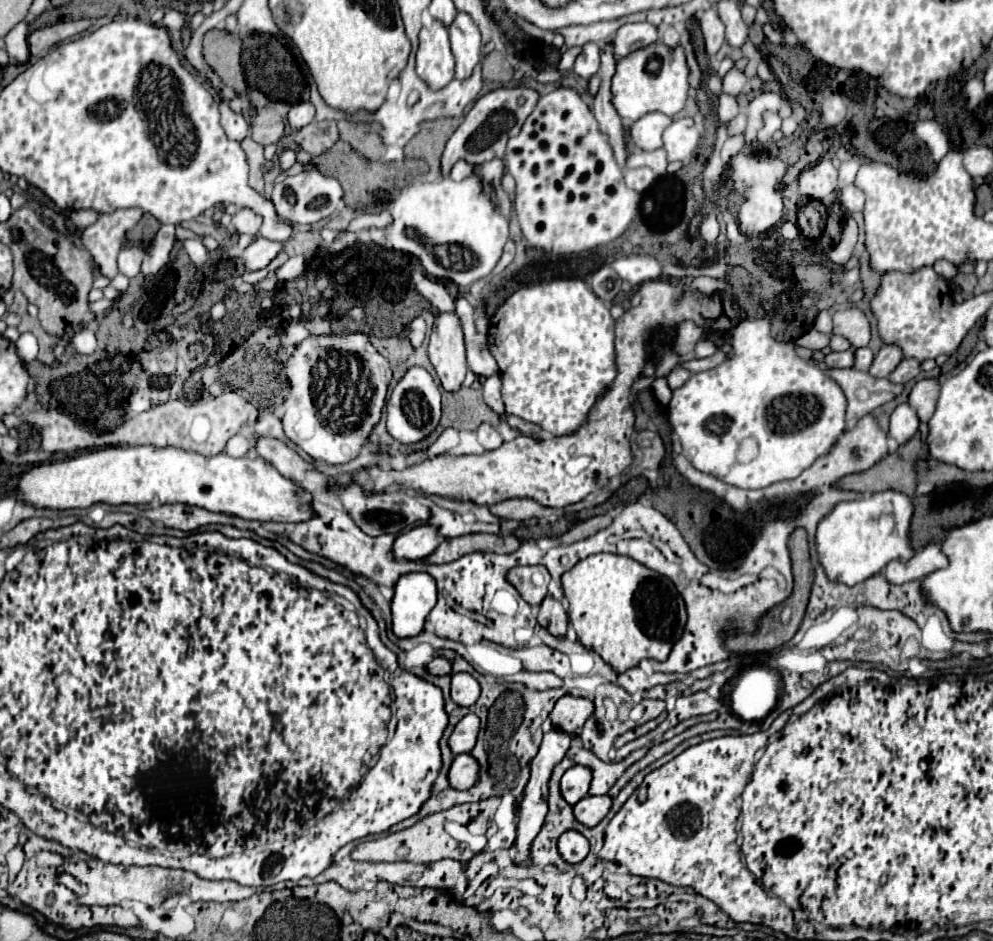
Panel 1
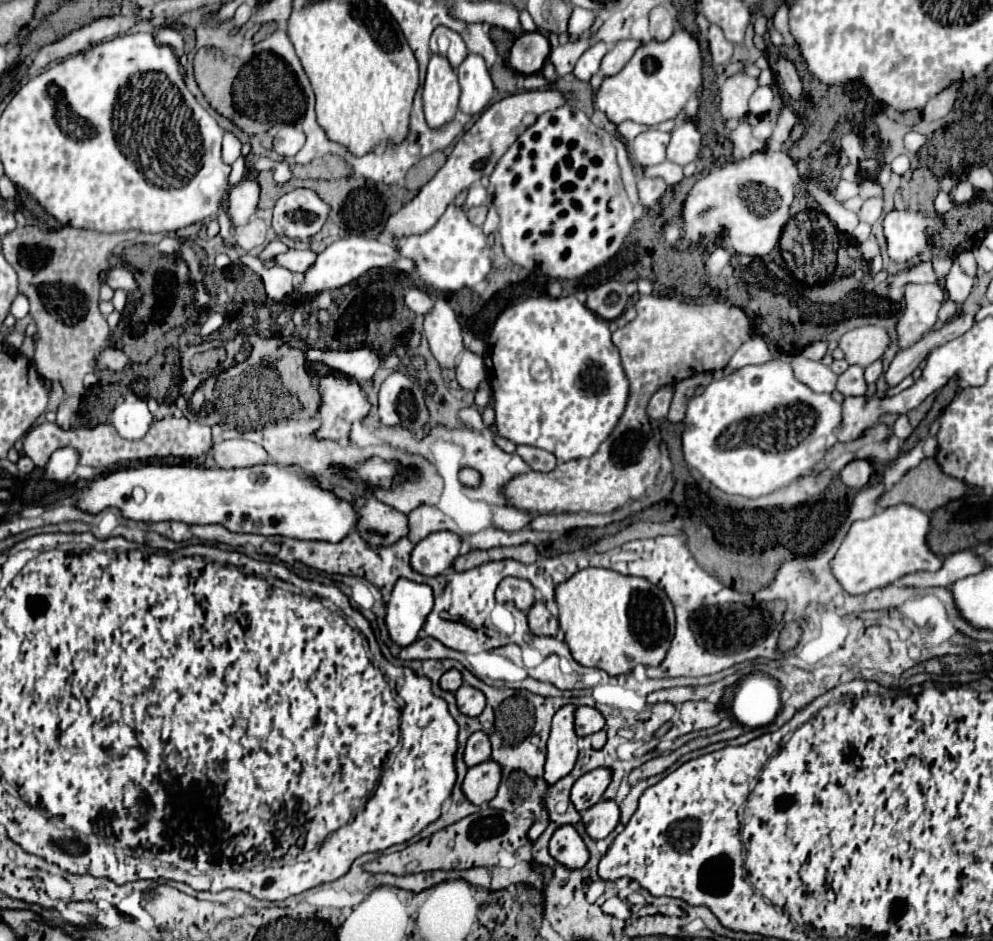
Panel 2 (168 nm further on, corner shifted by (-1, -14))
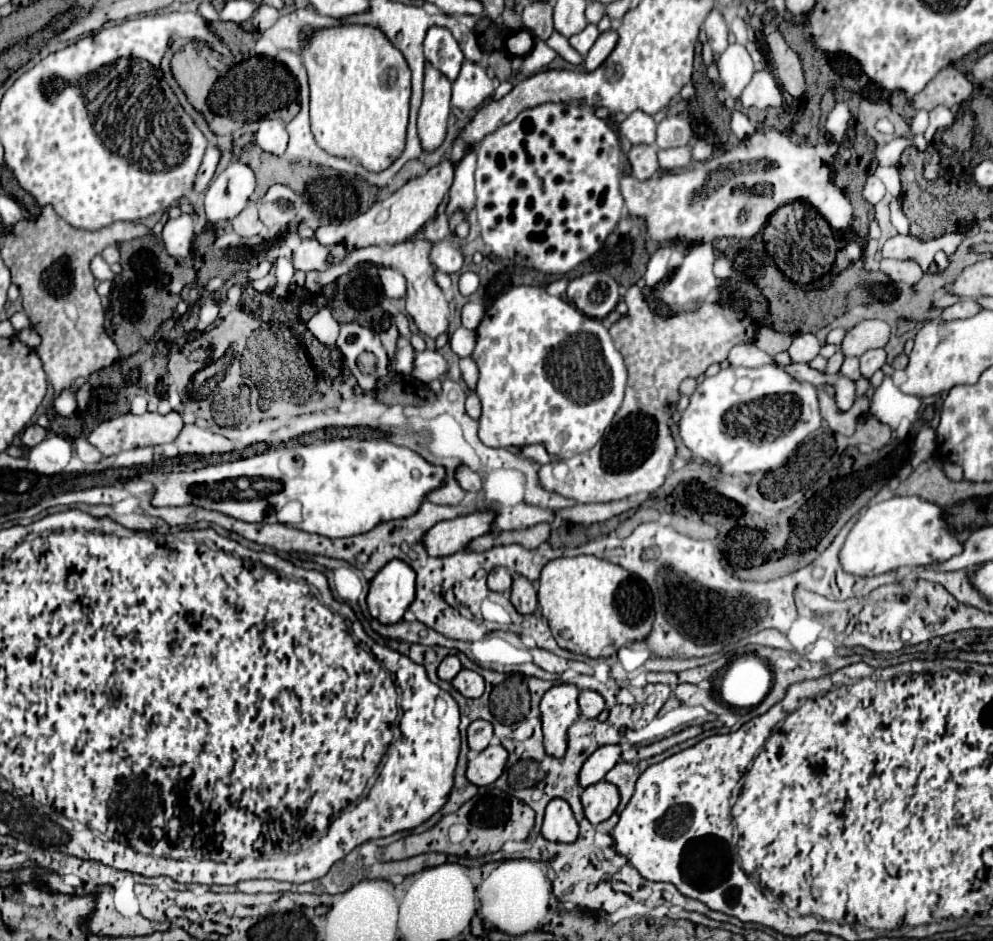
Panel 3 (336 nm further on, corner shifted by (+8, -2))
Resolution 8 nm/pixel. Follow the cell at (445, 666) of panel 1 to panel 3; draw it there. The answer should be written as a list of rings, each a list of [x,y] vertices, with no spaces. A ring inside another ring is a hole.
[[[447,656],[447,658],[439,664],[439,668],[437,668],[437,676],[439,676],[441,680],[451,682],[451,680],[459,674],[461,668],[463,668],[463,666],[461,666],[461,662],[459,662],[457,656]]]

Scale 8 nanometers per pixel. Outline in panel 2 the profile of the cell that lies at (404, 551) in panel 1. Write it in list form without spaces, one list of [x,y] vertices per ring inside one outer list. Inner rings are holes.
[[[434,532],[412,552],[412,568],[424,576],[438,576],[460,556],[462,538],[454,532]]]

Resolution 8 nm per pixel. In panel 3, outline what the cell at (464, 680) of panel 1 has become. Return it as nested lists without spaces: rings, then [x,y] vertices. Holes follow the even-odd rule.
[[[461,670],[453,680],[451,680],[453,688],[457,692],[461,692],[465,698],[479,698],[483,694],[483,688],[485,688],[485,682],[483,678],[473,672],[473,670]]]

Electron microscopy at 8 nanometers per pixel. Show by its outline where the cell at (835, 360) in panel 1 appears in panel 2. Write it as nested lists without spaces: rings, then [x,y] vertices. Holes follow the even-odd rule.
[[[850,366],[844,374],[838,376],[838,392],[842,396],[864,396],[866,382],[864,382],[864,368],[862,366]]]

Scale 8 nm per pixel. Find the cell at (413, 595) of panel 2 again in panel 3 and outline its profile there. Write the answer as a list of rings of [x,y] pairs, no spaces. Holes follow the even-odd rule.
[[[401,560],[385,564],[371,580],[369,614],[381,624],[397,624],[415,600],[415,572]]]

